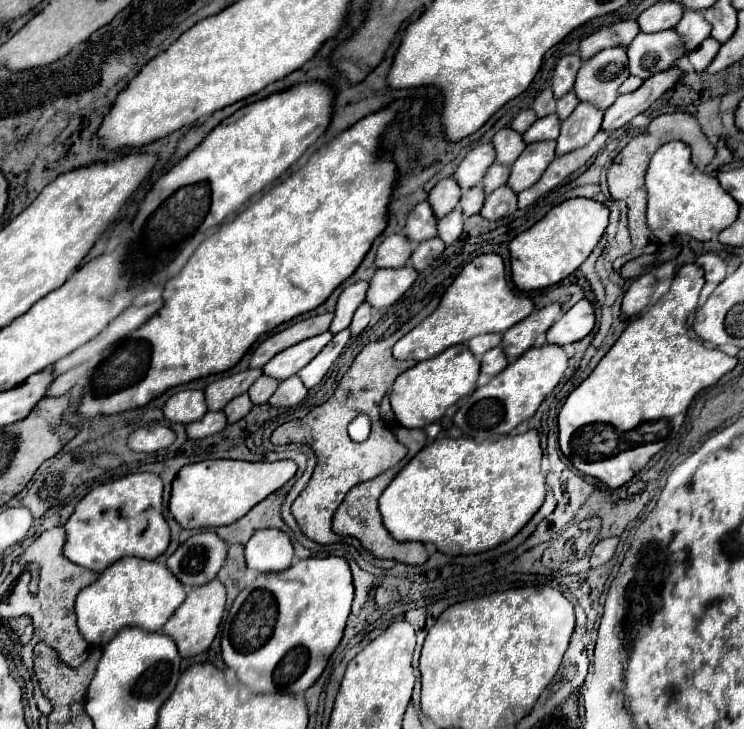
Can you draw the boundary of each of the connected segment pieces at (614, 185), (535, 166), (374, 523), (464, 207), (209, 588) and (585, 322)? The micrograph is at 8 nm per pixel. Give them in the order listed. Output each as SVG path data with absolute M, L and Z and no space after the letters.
M676 112L676 114L660 114L656 116L650 126L646 128L646 132L638 134L636 138L632 138L622 150L620 154L614 158L610 170L608 170L608 188L610 188L610 194L614 200L624 200L630 208L628 212L628 228L630 228L630 236L632 236L632 242L634 242L634 248L630 250L630 254L622 256L622 258L616 258L614 260L614 268L620 270L628 260L632 258L638 258L642 254L652 254L660 248L660 240L652 234L652 230L648 228L646 224L646 186L644 186L644 176L646 176L646 170L648 170L648 162L652 158L652 154L666 142L670 140L680 140L680 142L686 142L690 148L692 148L692 162L698 166L698 168L704 168L710 164L710 160L714 158L716 154L716 148L708 142L708 138L704 136L704 132L700 130L698 126L698 120L692 116L692 114L684 114L684 112Z
M554 140L528 144L524 148L524 152L518 156L518 160L510 168L508 186L516 194L520 194L522 190L530 188L536 180L540 180L540 176L548 168L548 164L556 158L554 156L554 148L556 148L556 142Z
M400 460L394 468L382 472L382 476L376 476L368 482L360 482L356 484L346 498L342 500L342 504L338 506L338 512L334 514L334 532L342 534L342 536L354 536L362 542L362 546L376 558L392 558L398 560L402 564L424 564L428 560L426 548L420 542L398 542L390 536L390 532L384 528L382 524L382 516L378 510L378 498L384 492L384 488L392 482L392 478L406 466L404 460Z
M482 186L466 190L462 194L462 198L460 198L460 210L464 212L464 216L478 214L480 208L482 208L482 204L484 204L484 198L486 198L486 194L482 192Z
M212 580L210 584L204 584L202 588L190 588L186 600L170 616L170 620L164 624L162 632L176 642L176 646L184 658L202 654L204 650L210 648L210 644L218 632L218 626L220 626L220 620L224 614L224 604L226 604L226 588L220 580Z
M582 298L568 312L564 312L564 316L558 322L552 324L552 328L548 330L548 342L558 346L572 344L588 336L592 328L594 328L594 306L590 300Z

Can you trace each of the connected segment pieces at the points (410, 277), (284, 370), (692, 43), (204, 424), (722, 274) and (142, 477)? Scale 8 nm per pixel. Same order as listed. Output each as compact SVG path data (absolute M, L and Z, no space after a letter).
M396 268L396 270L376 270L370 280L370 288L366 292L366 300L372 308L392 306L418 278L418 272L412 268Z
M322 332L322 336L312 336L310 340L302 340L302 344L294 344L294 348L286 348L262 368L266 376L294 376L300 368L304 368L328 342L332 340L330 332Z
M684 10L684 16L676 24L674 30L678 32L678 36L684 42L684 54L690 54L692 50L696 50L710 36L712 28L704 20L702 12L688 12L688 10Z
M206 412L200 420L186 424L188 438L206 438L226 428L226 416L222 412Z
M702 254L696 260L696 264L700 264L704 268L704 274L706 274L708 282L718 284L722 278L726 278L726 262L716 254Z
M140 472L94 488L74 510L66 522L64 554L82 568L102 572L108 564L124 556L154 560L170 544L170 528L164 520L162 478L158 474Z

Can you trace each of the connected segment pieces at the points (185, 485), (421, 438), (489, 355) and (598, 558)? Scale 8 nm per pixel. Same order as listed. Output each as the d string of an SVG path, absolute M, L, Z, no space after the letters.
M202 460L186 464L172 482L170 512L182 528L218 528L236 522L266 496L282 488L298 466L294 460L244 462L244 460Z
M396 428L394 434L396 434L398 440L408 448L408 454L416 454L416 452L426 444L426 434L424 434L424 430Z
M496 346L482 356L482 372L488 376L496 376L498 372L502 372L506 368L506 364L508 364L508 360L506 360L502 346Z
M604 538L600 540L594 550L592 550L592 556L590 556L590 566L592 568L598 568L602 564L606 564L614 552L616 552L616 546L618 546L618 538Z

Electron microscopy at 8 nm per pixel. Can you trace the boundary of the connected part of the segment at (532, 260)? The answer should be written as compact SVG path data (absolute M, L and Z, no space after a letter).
M572 198L554 206L532 228L510 242L512 282L520 290L538 290L568 278L594 250L608 226L610 210L606 204L590 198Z

